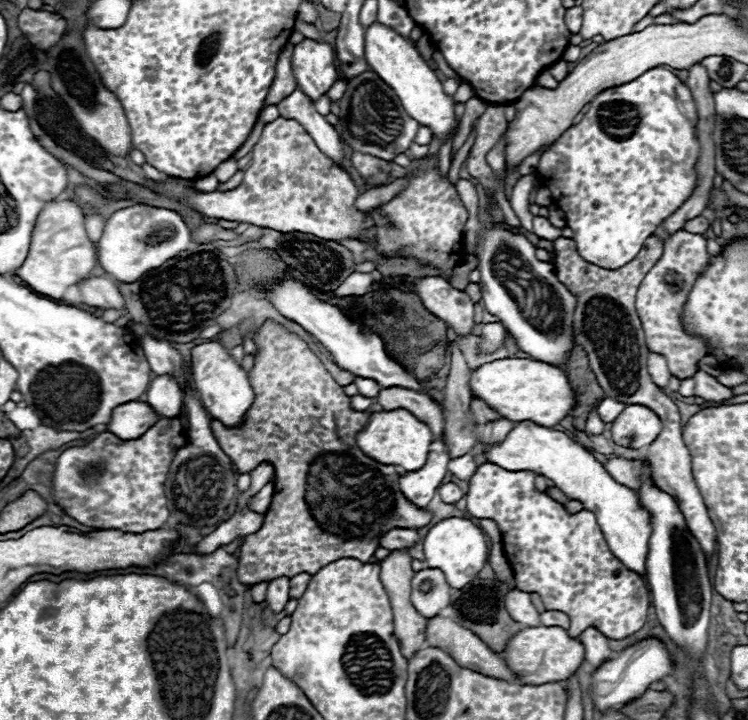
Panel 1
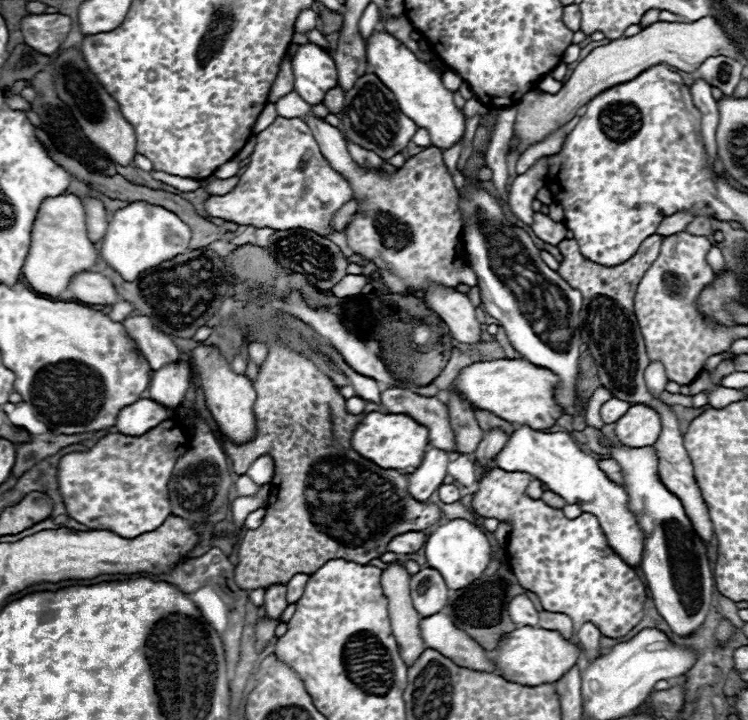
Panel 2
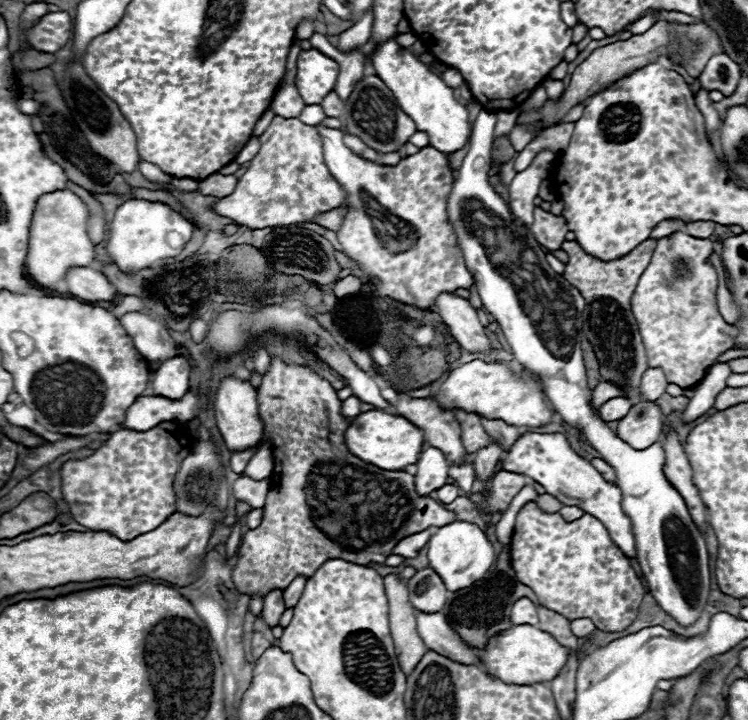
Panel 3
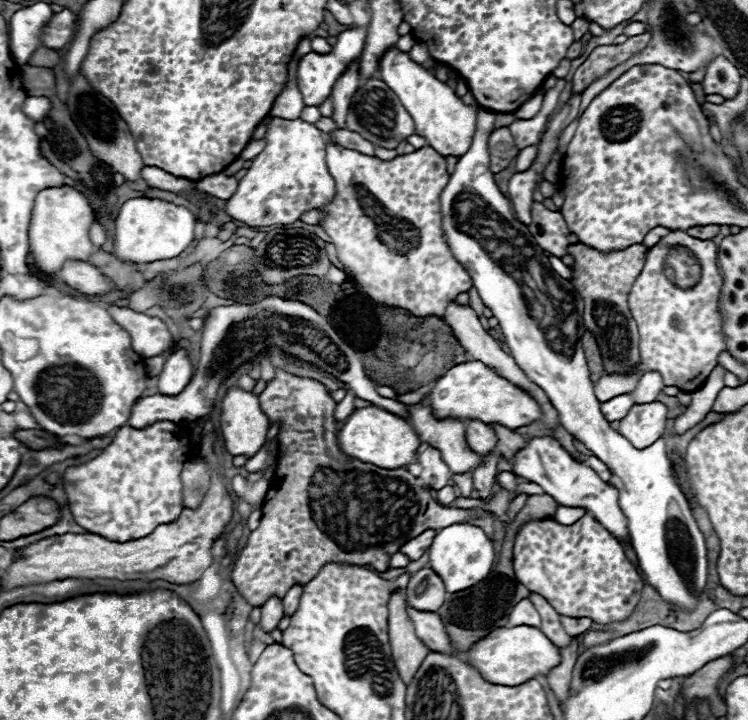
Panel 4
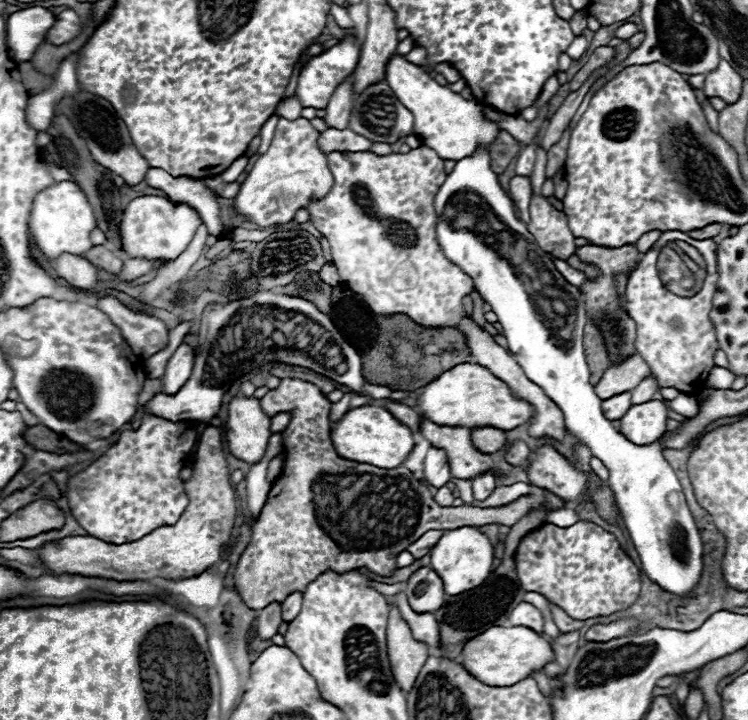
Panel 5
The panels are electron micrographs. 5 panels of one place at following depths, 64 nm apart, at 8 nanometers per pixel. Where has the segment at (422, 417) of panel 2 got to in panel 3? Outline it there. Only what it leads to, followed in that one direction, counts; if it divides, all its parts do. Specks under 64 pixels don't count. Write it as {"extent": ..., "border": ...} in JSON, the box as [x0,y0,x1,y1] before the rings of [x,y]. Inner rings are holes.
{"extent":[380,388,470,466],"border":[[[382,388],[380,394],[394,406],[396,414],[400,414],[406,420],[410,420],[412,424],[416,424],[416,428],[420,428],[424,432],[424,440],[430,446],[442,450],[450,464],[458,464],[460,466],[460,464],[470,462],[470,454],[464,450],[464,444],[462,444],[462,438],[460,438],[462,428],[460,428],[460,424],[458,424],[458,420],[454,416],[454,412],[444,412],[432,398],[416,398],[414,400],[414,398],[410,398],[404,392],[396,392],[394,388]]]}

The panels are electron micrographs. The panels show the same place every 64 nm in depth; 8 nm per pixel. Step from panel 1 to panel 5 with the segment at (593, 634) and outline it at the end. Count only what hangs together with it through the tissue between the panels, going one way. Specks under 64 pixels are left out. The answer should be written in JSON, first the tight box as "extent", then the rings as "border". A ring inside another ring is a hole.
{"extent":[550,604,584,632],"border":[[[550,604],[550,612],[552,612],[552,620],[556,622],[556,626],[562,630],[562,632],[572,632],[572,630],[580,630],[584,626],[584,622],[578,622],[578,620],[572,620],[560,606]]]}

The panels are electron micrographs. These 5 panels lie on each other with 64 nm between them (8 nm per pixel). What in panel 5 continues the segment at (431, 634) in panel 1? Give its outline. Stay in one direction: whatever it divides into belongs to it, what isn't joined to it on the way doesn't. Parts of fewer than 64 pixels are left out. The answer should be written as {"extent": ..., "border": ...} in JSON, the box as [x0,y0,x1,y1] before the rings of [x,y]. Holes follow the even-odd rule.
{"extent":[388,592,438,648],"border":[[[402,592],[388,598],[388,606],[396,606],[406,620],[406,624],[412,628],[412,636],[432,648],[438,646],[438,622],[432,614],[418,614],[410,608],[406,596]]]}

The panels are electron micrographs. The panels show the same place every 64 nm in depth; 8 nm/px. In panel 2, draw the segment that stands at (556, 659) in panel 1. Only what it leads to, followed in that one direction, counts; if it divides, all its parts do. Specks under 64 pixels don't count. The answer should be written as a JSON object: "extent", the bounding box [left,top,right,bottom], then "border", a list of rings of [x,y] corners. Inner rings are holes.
{"extent":[492,626,582,686],"border":[[[522,626],[512,632],[508,632],[498,648],[492,652],[492,660],[496,668],[500,670],[500,676],[508,682],[516,682],[522,686],[538,686],[538,684],[550,684],[556,682],[560,676],[564,676],[578,660],[578,654],[582,652],[580,646],[568,644],[558,632],[534,628],[534,626]]]}

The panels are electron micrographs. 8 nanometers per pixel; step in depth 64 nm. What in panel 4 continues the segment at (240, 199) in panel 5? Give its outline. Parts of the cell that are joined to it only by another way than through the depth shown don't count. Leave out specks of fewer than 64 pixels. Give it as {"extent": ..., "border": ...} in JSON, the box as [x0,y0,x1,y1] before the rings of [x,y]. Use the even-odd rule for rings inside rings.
{"extent":[224,118,336,226],"border":[[[274,118],[266,132],[266,148],[252,160],[246,176],[238,182],[236,194],[226,200],[224,210],[248,226],[292,224],[304,212],[326,206],[334,194],[336,184],[326,166],[324,132],[302,118]]]}

